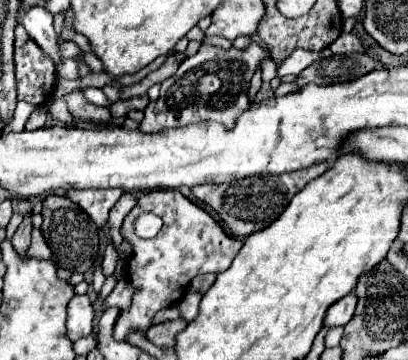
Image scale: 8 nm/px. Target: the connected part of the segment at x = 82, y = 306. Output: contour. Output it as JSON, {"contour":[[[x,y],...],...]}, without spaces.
{"contour":[[[75,295],[67,307],[67,335],[71,341],[77,341],[91,333],[93,325],[93,303],[89,295]]]}

